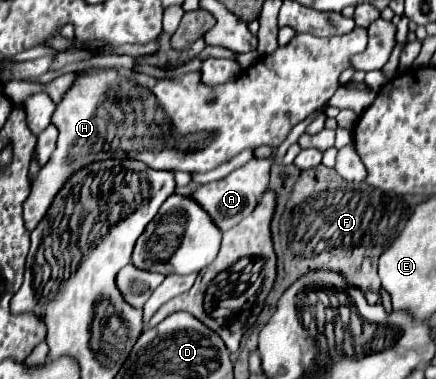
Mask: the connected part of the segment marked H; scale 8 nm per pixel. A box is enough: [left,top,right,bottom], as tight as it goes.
[24,27,368,231]

